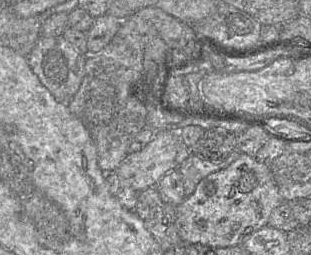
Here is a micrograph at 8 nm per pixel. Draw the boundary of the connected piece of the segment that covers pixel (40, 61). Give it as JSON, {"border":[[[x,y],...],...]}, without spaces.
{"border":[[[40,36],[27,57],[29,66],[38,76],[41,83],[60,103],[68,106],[80,88],[85,75],[87,55],[80,53],[69,41],[60,37]]]}

